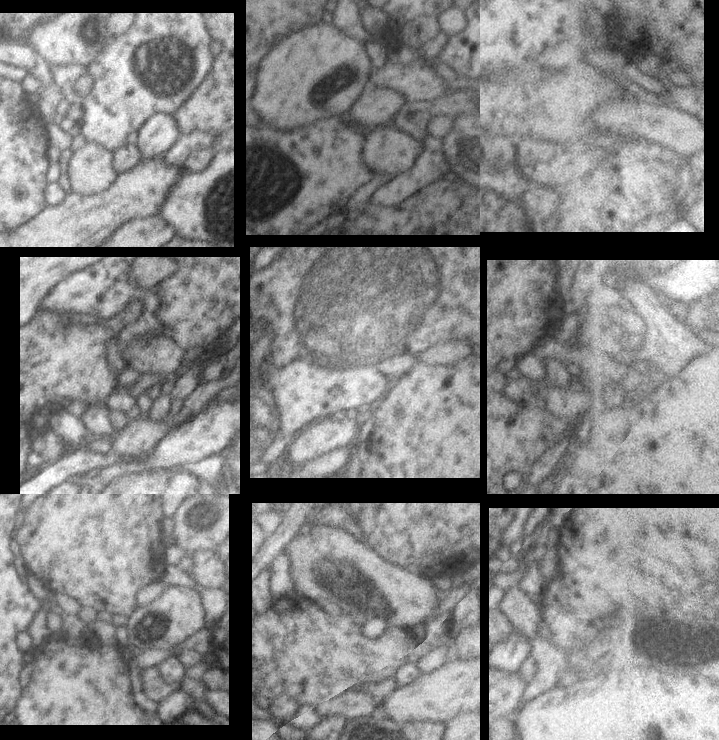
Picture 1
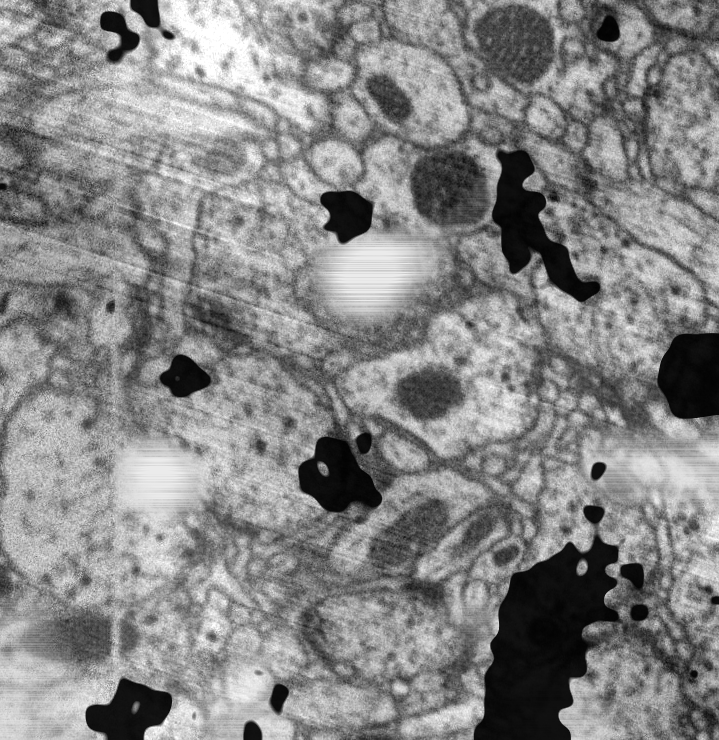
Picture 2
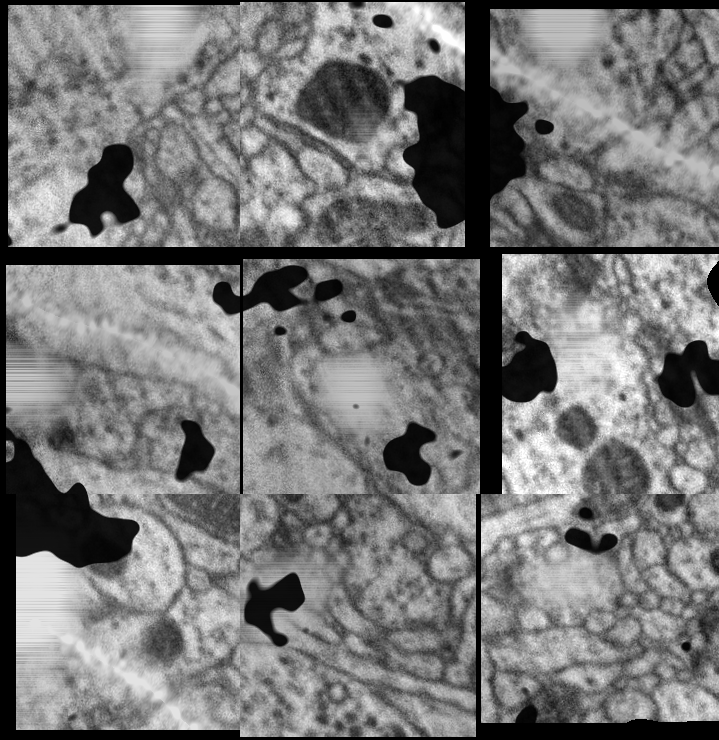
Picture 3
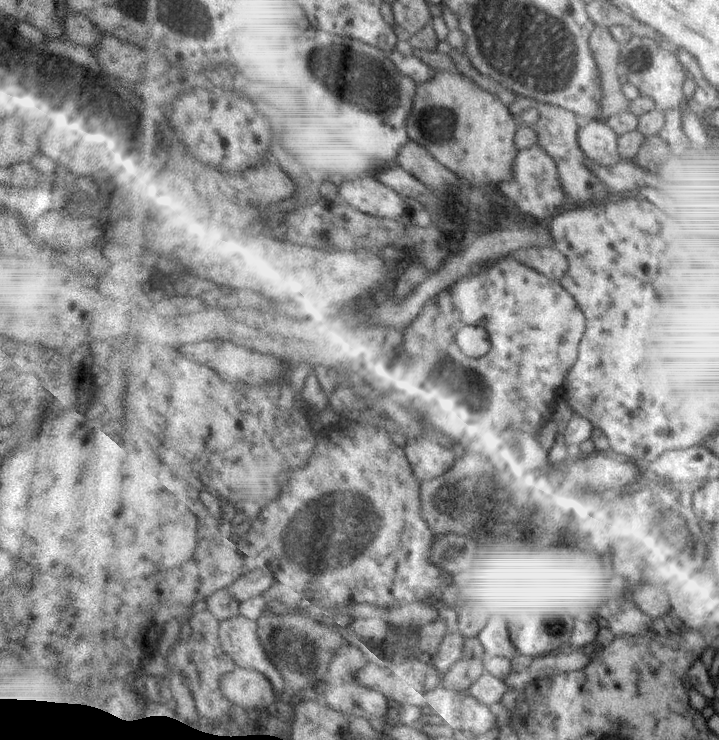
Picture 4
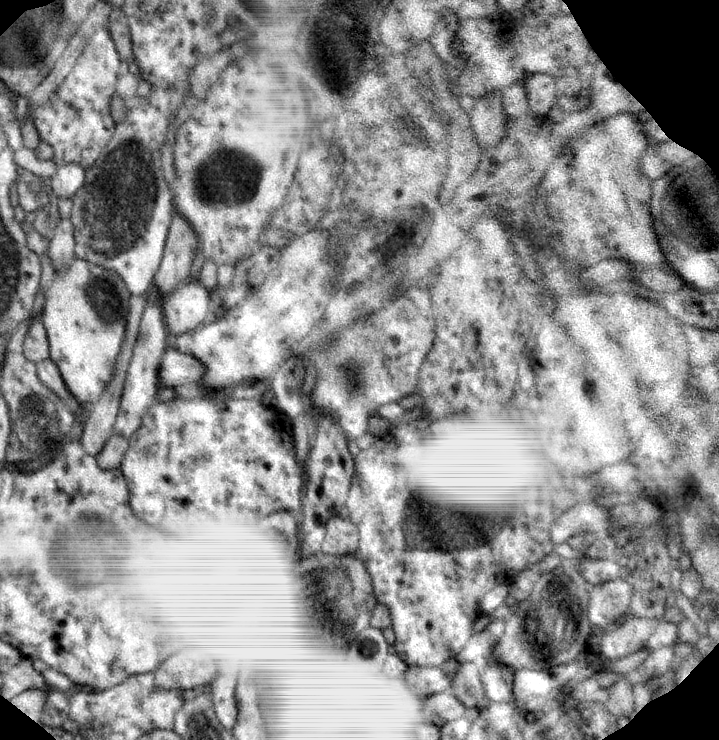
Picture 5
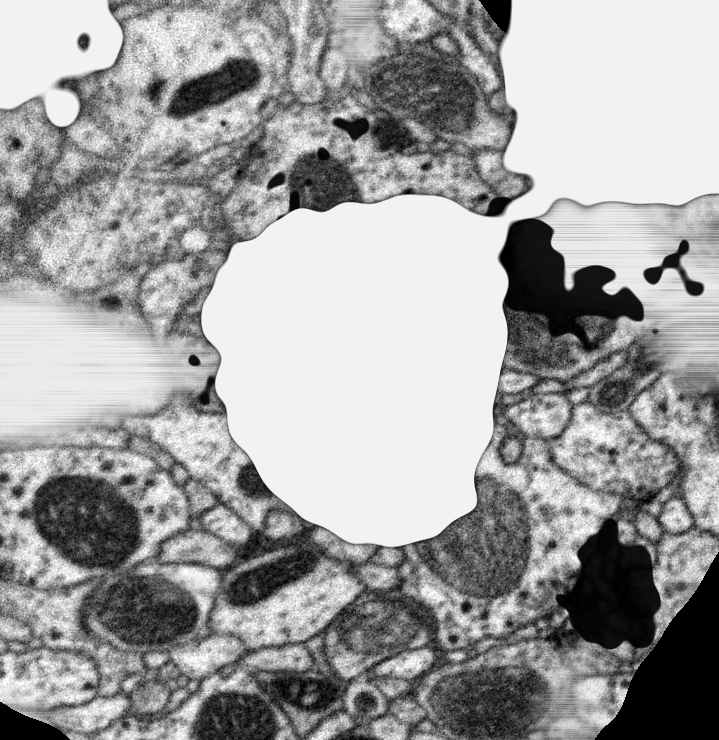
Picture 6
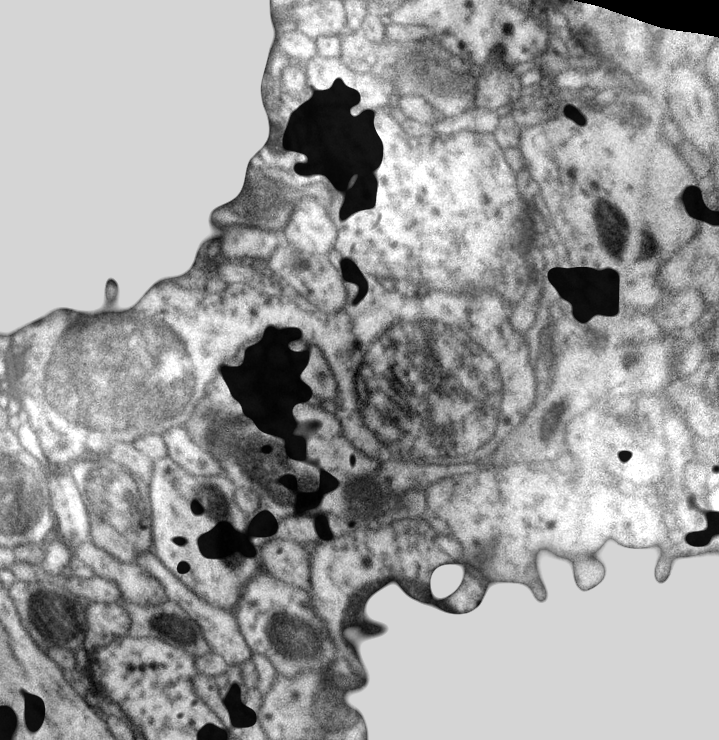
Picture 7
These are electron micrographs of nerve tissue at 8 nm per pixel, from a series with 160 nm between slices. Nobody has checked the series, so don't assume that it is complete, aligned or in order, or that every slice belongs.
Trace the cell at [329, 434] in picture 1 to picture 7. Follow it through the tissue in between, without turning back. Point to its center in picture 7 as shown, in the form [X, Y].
[311, 229]

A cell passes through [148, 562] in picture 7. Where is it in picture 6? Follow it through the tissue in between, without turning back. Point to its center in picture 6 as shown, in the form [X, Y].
[194, 659]

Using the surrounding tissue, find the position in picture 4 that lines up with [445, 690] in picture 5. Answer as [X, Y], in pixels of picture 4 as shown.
[458, 652]

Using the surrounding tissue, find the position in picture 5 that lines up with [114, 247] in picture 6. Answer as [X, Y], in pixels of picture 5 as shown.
[471, 284]

